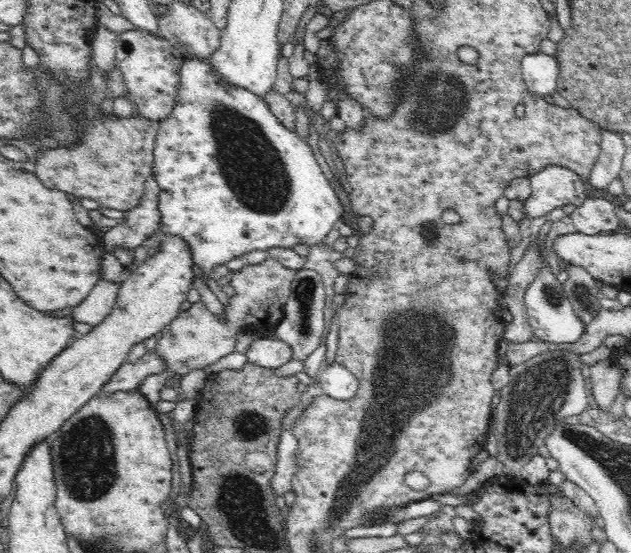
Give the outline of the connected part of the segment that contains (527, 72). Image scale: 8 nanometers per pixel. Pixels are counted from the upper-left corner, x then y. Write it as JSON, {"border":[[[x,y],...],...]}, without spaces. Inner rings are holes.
{"border":[[[543,52],[528,53],[520,59],[519,75],[527,91],[537,96],[557,92],[558,63],[556,56]]]}

